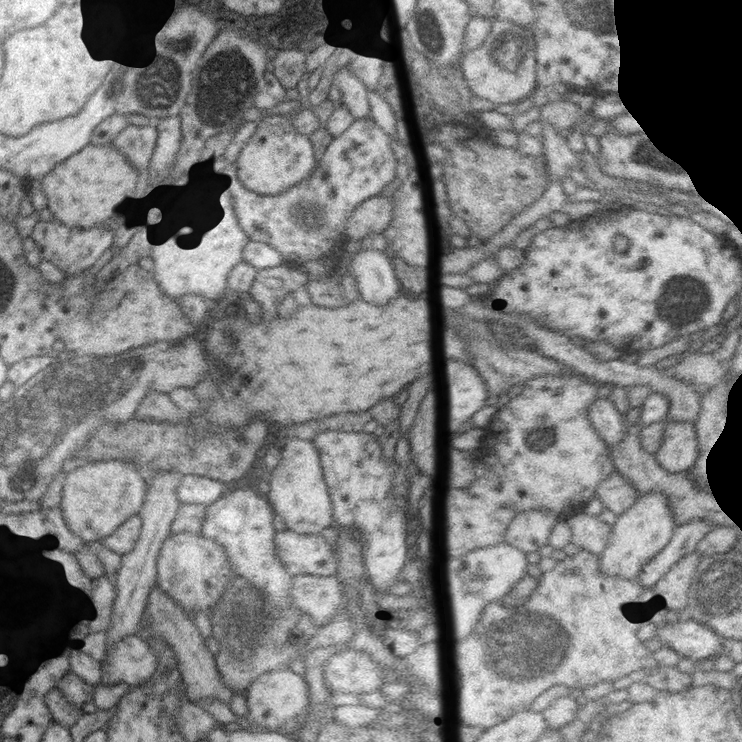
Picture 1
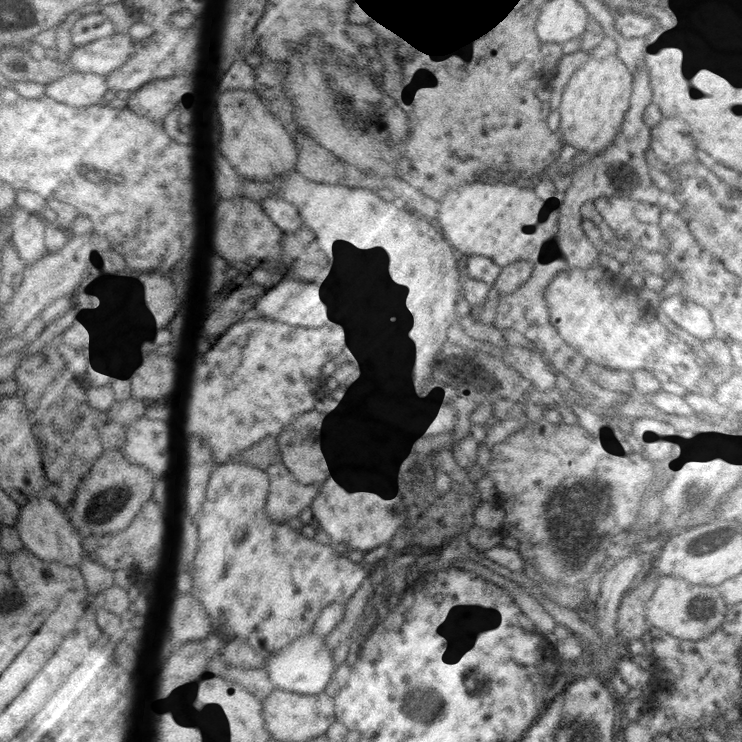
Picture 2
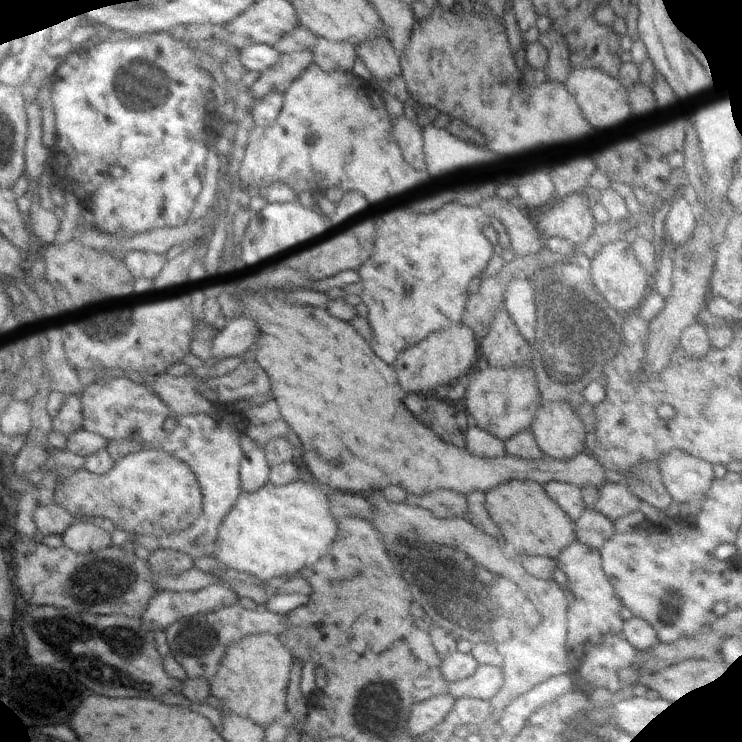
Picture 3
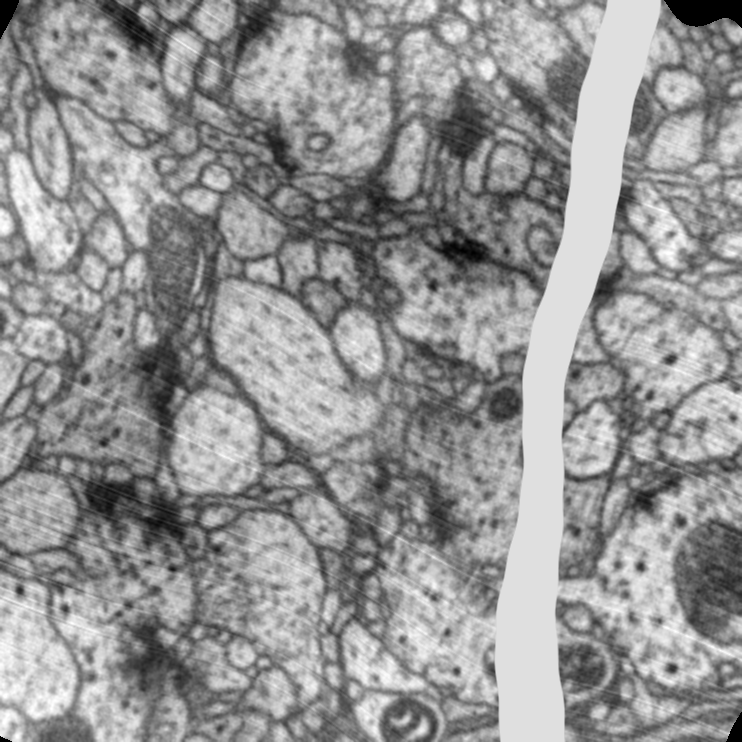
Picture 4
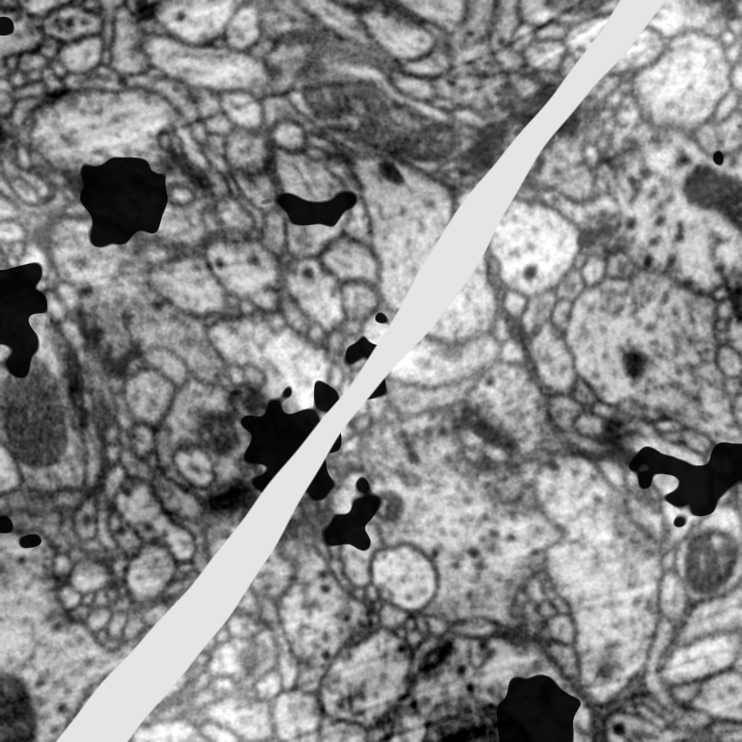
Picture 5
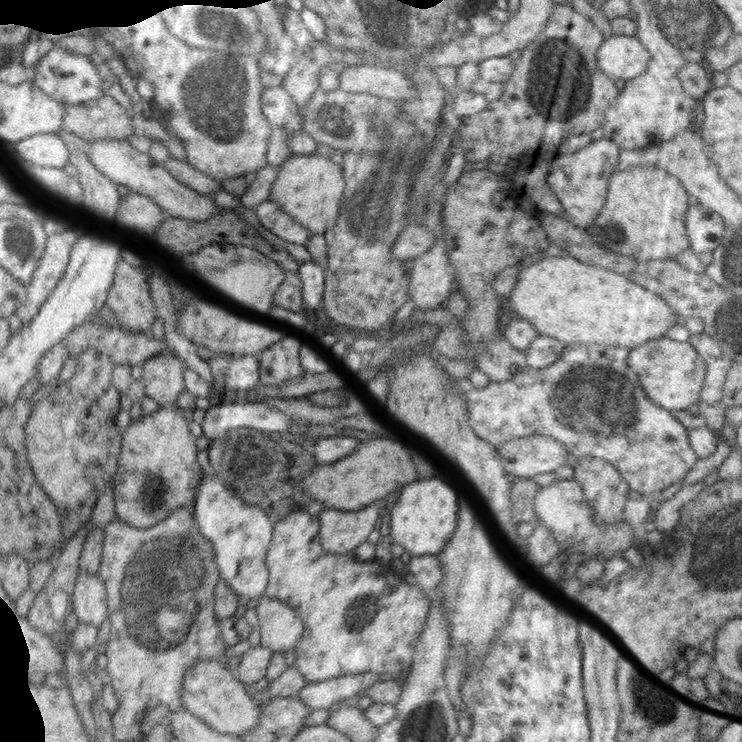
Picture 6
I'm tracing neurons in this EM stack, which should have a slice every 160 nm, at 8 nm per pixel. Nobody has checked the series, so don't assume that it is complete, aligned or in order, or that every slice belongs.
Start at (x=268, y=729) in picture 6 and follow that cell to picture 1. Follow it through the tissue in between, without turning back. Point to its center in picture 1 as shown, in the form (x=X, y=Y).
(x=687, y=502)

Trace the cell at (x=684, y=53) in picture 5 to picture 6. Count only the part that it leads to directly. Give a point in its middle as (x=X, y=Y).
(x=644, y=224)

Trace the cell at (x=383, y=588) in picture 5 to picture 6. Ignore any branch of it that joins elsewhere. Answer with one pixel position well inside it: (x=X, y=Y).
(x=423, y=518)

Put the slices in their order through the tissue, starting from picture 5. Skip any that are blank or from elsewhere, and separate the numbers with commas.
5, 4, 2, 3, 1, 6

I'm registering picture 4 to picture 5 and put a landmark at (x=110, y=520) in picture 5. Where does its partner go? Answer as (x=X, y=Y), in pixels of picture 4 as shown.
(x=671, y=194)

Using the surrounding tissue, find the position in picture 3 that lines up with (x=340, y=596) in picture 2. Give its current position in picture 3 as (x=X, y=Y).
(x=260, y=146)

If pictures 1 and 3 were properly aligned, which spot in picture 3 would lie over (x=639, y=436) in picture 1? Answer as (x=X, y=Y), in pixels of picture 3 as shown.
(x=280, y=53)

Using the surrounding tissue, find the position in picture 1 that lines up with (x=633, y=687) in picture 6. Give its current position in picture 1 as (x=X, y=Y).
(x=587, y=192)

